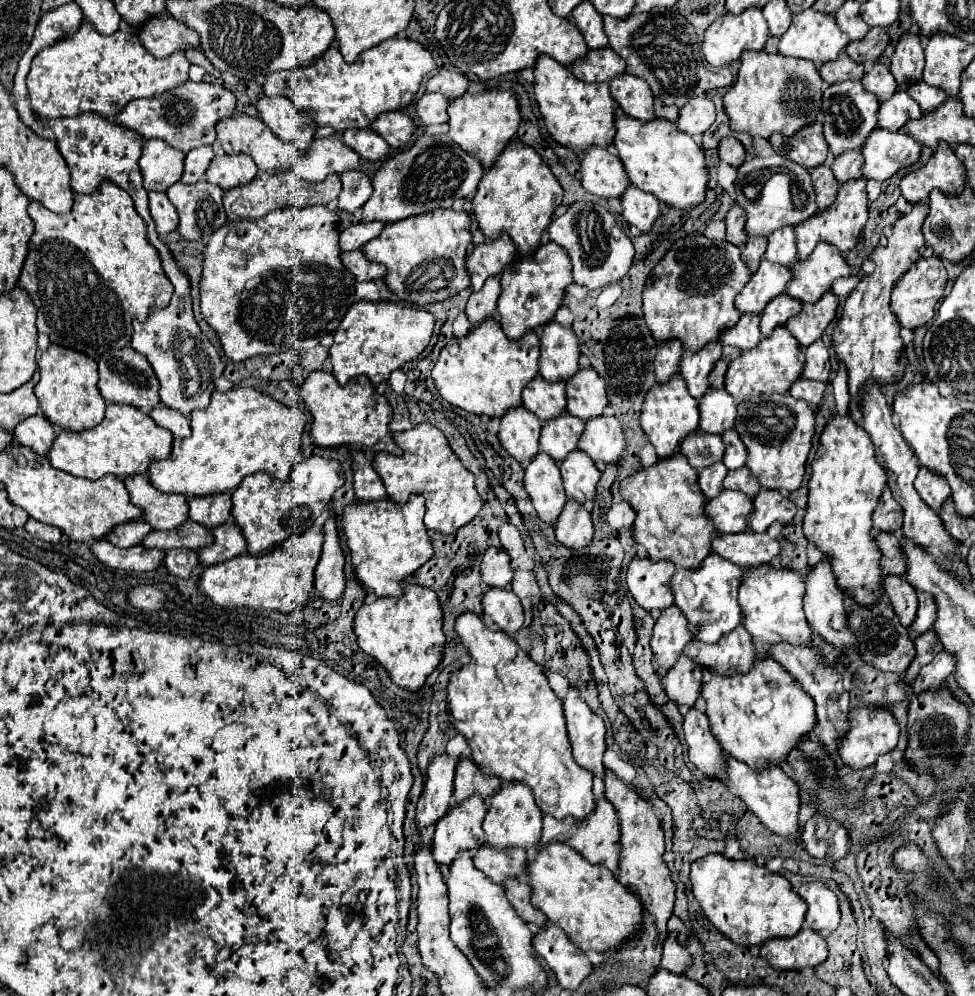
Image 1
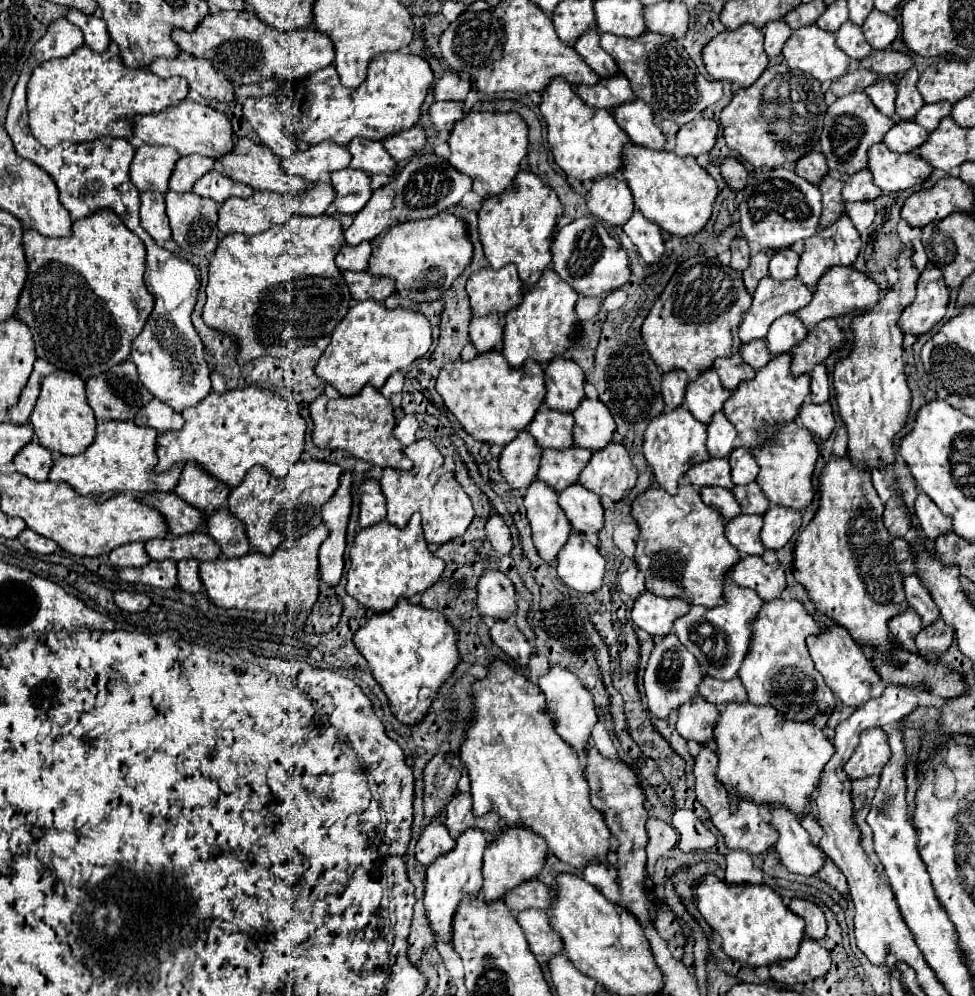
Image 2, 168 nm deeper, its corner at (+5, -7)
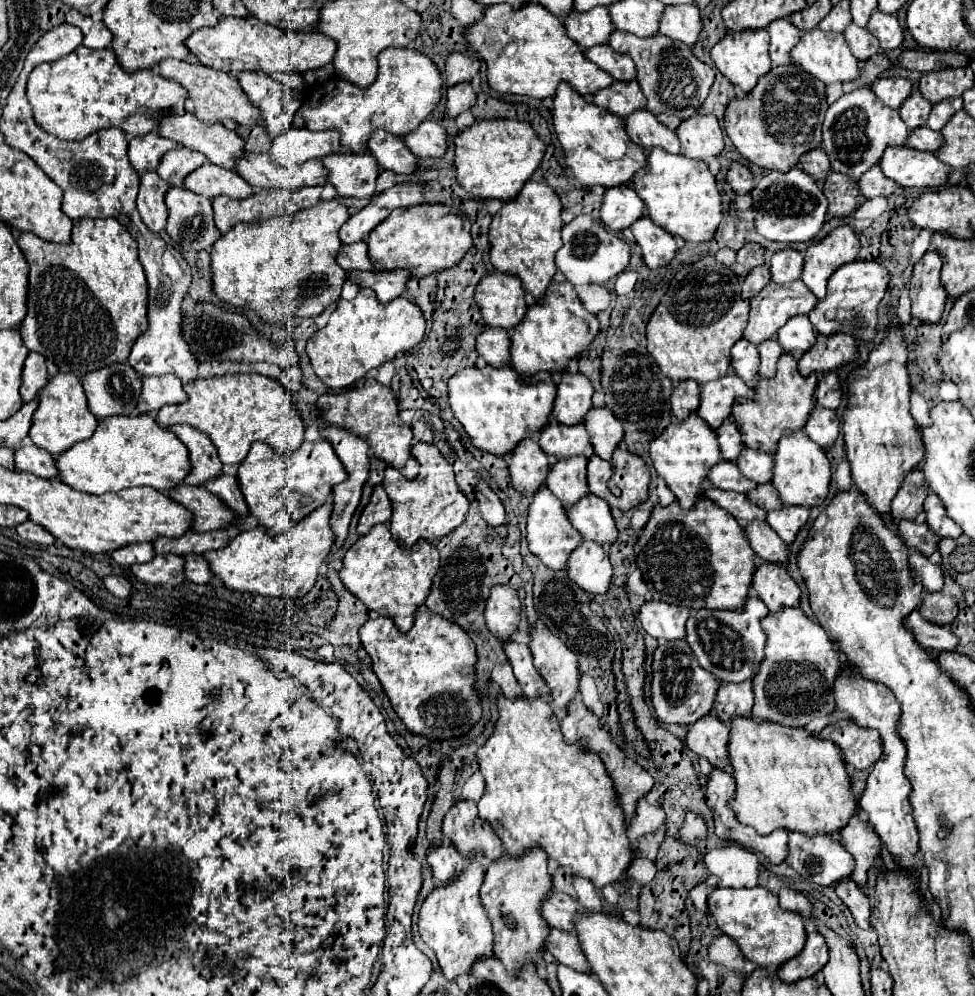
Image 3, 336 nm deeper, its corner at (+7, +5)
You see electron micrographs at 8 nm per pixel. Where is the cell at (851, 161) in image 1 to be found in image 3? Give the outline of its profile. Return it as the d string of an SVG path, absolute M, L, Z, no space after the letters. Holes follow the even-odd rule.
M874 165L874 167L870 167L870 169L858 179L858 187L860 187L860 193L862 193L864 197L878 197L878 195L884 195L884 197L886 197L886 195L894 193L896 183L890 181L890 179L886 179L886 177L882 175L880 167Z

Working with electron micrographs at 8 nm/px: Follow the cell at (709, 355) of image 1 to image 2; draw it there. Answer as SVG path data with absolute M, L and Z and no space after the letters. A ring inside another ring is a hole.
M708 369L696 381L688 383L684 403L700 423L708 425L712 421L712 415L716 411L722 411L722 405L730 395L732 393L722 387L716 371Z

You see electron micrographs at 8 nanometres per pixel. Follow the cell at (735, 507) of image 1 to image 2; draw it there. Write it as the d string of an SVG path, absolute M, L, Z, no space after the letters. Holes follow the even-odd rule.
M742 513L726 523L726 537L742 555L762 557L766 547L760 543L760 527L762 527L762 515Z

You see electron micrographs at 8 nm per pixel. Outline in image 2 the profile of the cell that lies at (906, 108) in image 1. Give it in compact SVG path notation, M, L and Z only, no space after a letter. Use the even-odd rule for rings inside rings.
M904 121L886 133L884 143L888 145L890 151L910 153L918 149L926 139L928 139L928 131L924 131L924 127L920 127L914 121Z

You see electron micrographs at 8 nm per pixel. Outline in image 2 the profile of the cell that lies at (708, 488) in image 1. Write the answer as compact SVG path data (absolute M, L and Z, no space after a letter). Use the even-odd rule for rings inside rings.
M704 487L700 491L700 497L702 497L702 501L706 505L718 509L724 515L724 519L728 519L728 521L742 513L740 511L740 505L736 503L736 499L732 495L732 491L726 491L722 487Z

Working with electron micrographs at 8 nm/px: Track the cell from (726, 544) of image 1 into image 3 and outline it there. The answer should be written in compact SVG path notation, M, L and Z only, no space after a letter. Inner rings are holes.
M764 561L756 567L752 577L752 591L766 603L770 611L778 611L780 607L798 605L800 589L796 581L788 575L786 567L780 563Z

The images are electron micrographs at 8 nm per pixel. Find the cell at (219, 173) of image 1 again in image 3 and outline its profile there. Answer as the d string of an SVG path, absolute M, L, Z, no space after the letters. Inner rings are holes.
M204 163L202 167L198 167L198 171L192 171L184 179L184 187L198 195L206 195L208 199L214 199L218 195L244 199L252 195L250 183L244 181L236 171L212 163Z

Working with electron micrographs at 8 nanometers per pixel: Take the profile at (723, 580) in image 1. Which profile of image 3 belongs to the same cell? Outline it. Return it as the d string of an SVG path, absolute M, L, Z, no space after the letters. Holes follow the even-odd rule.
M748 597L742 611L696 609L686 621L686 641L706 671L716 675L720 681L740 683L750 679L762 661L766 635L760 627L760 619L766 613L768 607L758 597Z

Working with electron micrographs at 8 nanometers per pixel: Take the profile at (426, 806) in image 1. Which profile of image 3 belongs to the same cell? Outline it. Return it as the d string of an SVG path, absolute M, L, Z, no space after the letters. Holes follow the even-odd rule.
M442 841L440 845L432 845L426 851L426 861L428 861L430 869L432 869L432 875L438 881L446 883L454 875L458 875L458 871L462 871L462 867L466 863L466 857L458 855L458 851L456 851L456 847L452 843Z

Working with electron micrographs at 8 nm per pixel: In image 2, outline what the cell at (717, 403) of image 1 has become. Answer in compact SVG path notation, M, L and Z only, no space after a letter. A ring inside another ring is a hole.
M720 411L708 425L708 451L712 457L728 457L736 447L736 429Z

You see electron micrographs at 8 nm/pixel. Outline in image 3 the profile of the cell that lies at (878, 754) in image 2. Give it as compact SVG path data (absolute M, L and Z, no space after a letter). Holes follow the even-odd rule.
M852 719L828 725L818 735L822 739L832 739L844 751L844 761L854 769L868 769L882 755L882 739L878 731L860 727L852 723Z

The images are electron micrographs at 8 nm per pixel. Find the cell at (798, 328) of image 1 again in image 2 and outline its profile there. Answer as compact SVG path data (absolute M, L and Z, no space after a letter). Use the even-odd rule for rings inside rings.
M824 319L818 323L808 337L794 347L794 361L792 361L792 373L804 375L810 373L814 365L824 363L832 355L832 351L842 349L844 345L844 331L838 329L834 319Z

